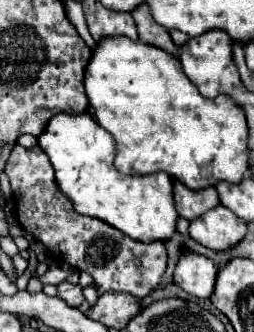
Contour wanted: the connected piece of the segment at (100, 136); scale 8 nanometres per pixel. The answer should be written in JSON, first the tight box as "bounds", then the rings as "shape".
{"bounds":[39,113,179,243],"shape":[[[89,113],[55,115],[39,137],[39,147],[49,155],[57,183],[79,215],[101,219],[127,237],[143,243],[169,241],[177,231],[179,213],[173,201],[173,179],[165,173],[149,177],[121,175],[113,167],[115,139],[101,129]]]}

